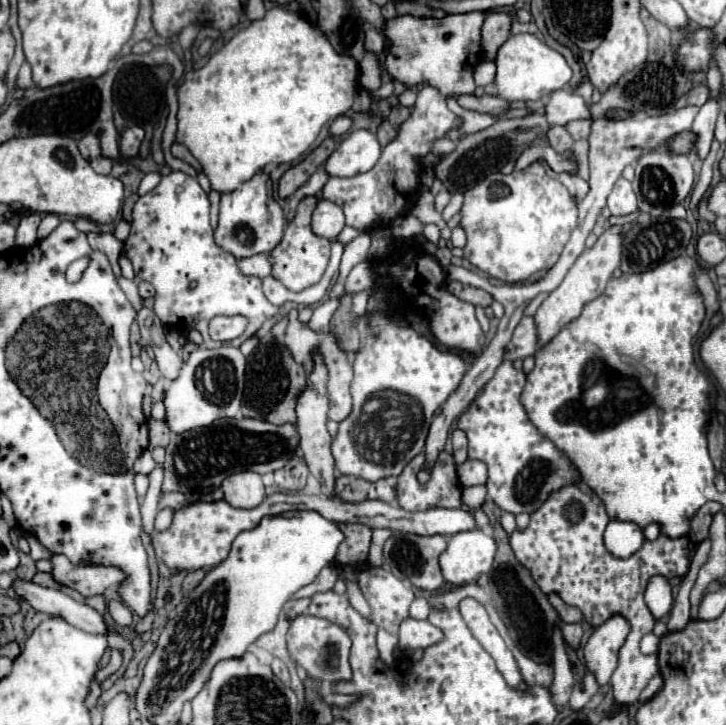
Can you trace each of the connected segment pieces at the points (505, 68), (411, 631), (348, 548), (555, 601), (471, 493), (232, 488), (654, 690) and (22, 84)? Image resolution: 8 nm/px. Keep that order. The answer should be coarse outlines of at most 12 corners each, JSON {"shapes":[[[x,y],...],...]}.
{"shapes":[[[535,35],[497,51],[495,87],[537,101],[571,81],[561,53]],[[409,617],[399,627],[399,649],[411,653],[443,639],[429,621]],[[339,523],[345,541],[337,563],[365,567],[371,529]],[[557,593],[549,595],[555,607],[565,623],[583,621],[581,611],[573,605],[565,605]],[[485,485],[465,487],[463,503],[467,507],[481,507],[487,499]],[[253,471],[229,475],[225,501],[253,509],[265,499],[261,475]],[[661,675],[649,681],[641,691],[641,701],[653,699],[663,687]],[[27,61],[19,69],[17,87],[29,89],[31,65]]]}

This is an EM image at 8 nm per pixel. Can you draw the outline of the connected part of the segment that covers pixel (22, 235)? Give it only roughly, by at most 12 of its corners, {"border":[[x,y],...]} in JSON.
{"border":[[37,213],[23,215],[17,227],[15,247],[37,243]]}

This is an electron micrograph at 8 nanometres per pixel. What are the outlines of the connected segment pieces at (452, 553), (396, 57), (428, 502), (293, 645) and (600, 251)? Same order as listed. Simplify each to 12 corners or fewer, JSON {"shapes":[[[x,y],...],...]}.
{"shapes":[[[489,531],[455,533],[439,557],[445,581],[465,585],[491,569]],[[487,11],[385,21],[389,75],[475,91]],[[441,451],[431,481],[417,471],[423,453],[397,477],[395,493],[405,511],[459,509],[457,467]],[[299,615],[287,631],[293,661],[325,683],[351,679],[343,627]],[[625,229],[585,249],[535,313],[539,343],[577,319],[621,263]]]}

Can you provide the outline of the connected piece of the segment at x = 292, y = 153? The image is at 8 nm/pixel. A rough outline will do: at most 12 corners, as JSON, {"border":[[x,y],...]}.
{"border":[[287,7],[181,87],[179,133],[219,193],[299,159],[359,65]]}

